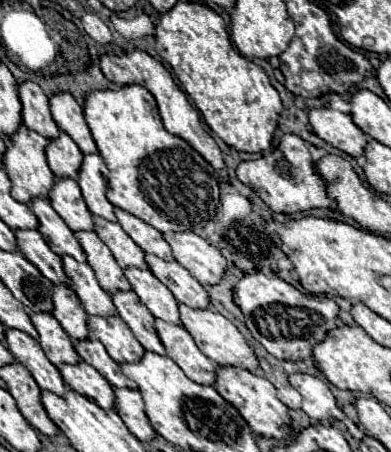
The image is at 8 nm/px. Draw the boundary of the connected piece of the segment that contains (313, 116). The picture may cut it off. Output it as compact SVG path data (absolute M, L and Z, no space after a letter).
M320 107L320 109L312 109L308 113L308 119L314 133L320 139L324 139L328 145L352 157L360 157L364 153L366 135L354 125L350 115L334 111L330 107Z

